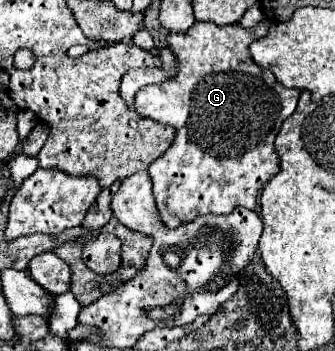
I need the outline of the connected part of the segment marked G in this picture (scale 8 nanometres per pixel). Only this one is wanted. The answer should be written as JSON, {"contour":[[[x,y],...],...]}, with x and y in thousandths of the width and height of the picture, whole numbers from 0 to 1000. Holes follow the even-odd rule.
{"contour":[[[800,57],[764,68],[752,85],[728,85],[710,68],[651,74],[639,63],[585,63],[555,91],[507,91],[501,137],[531,182],[525,217],[484,239],[430,245],[400,279],[400,313],[418,330],[490,348],[525,370],[507,422],[442,479],[460,519],[472,604],[501,650],[531,650],[603,610],[687,610],[704,587],[758,598],[776,541],[836,484],[818,399],[842,348],[884,313],[896,256],[842,245],[812,205],[776,194],[740,154],[740,131],[782,108],[788,91],[800,91]],[[663,433],[728,439],[663,444]]]}

